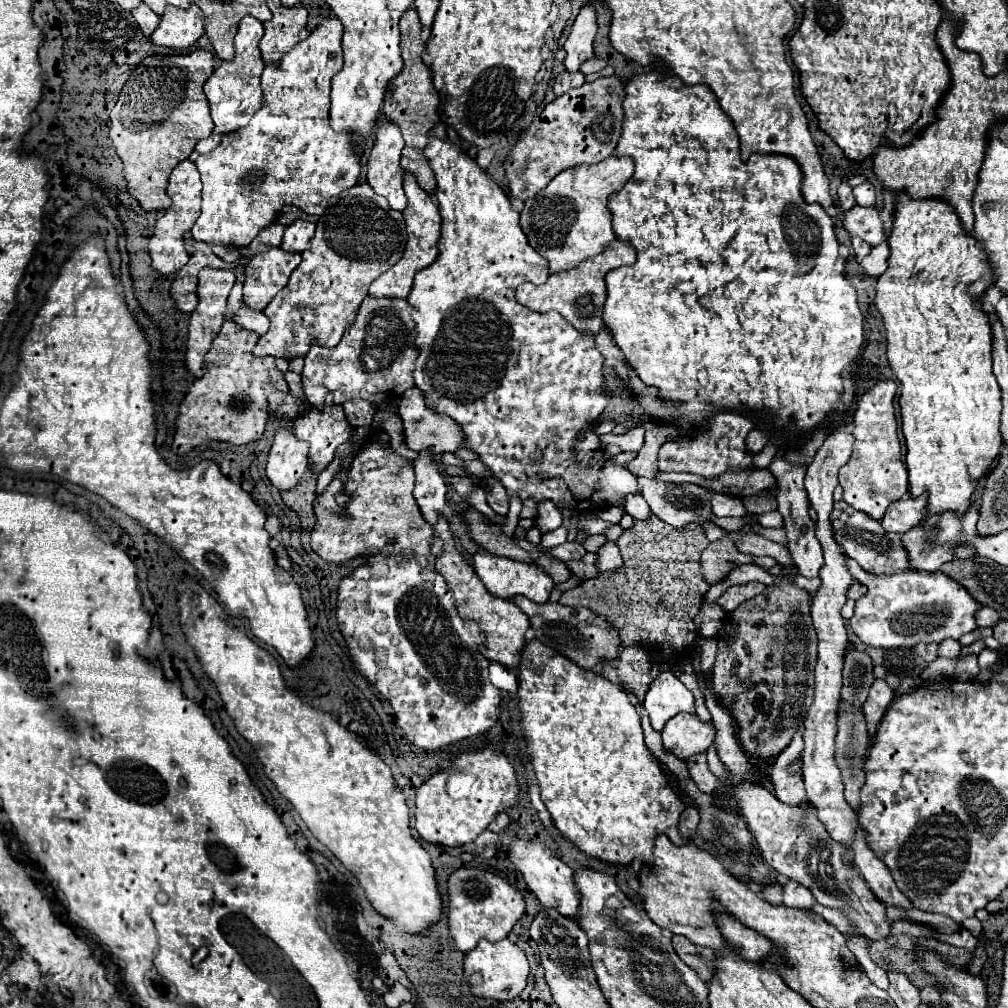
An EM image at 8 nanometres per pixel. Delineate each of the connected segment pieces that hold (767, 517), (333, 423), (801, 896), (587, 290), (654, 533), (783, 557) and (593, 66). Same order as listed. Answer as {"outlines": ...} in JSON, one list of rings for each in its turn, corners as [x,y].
{"outlines":[[[[778,510],[762,513],[757,516],[757,520],[766,528],[784,528],[784,520]]],[[[328,406],[324,412],[312,408],[292,422],[294,436],[310,444],[310,470],[320,474],[336,456],[336,448],[352,440],[352,426],[348,424],[342,406]]],[[[780,880],[784,886],[784,904],[794,906],[794,908],[810,908],[816,900],[808,888],[804,888],[796,880]]],[[[618,238],[610,246],[606,246],[602,254],[604,256],[588,258],[570,270],[550,274],[550,278],[540,286],[534,286],[530,282],[519,285],[515,293],[517,302],[536,312],[556,310],[562,314],[562,318],[566,318],[580,332],[596,336],[604,328],[602,310],[604,310],[604,300],[606,300],[606,284],[604,284],[606,272],[620,266],[631,266],[636,261],[634,246],[630,242],[618,240]]],[[[650,516],[646,522],[634,522],[632,530],[624,530],[616,544],[622,554],[624,568],[614,574],[602,572],[598,582],[586,582],[564,592],[560,602],[566,606],[584,606],[606,616],[608,622],[620,630],[622,648],[628,644],[644,646],[644,650],[654,654],[658,660],[668,660],[662,654],[662,642],[666,638],[674,642],[676,652],[682,652],[698,636],[694,616],[708,592],[708,584],[700,574],[700,556],[710,540],[698,524],[676,530],[656,516]]],[[[742,532],[740,538],[736,540],[736,548],[742,554],[750,554],[750,556],[776,556],[776,562],[786,564],[786,566],[794,566],[792,556],[790,556],[786,546],[780,546],[772,540],[766,540],[754,532]]],[[[590,58],[590,60],[586,60],[586,62],[580,66],[580,72],[582,72],[582,74],[592,74],[592,72],[600,72],[604,66],[606,66],[604,60],[600,60],[600,58]]]]}

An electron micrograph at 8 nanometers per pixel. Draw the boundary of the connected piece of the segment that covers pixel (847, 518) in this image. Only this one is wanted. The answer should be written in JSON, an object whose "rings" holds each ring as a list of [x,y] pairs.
{"rings":[[[844,500],[834,502],[834,508],[830,512],[830,522],[834,530],[834,538],[842,546],[842,550],[854,558],[866,572],[870,574],[896,574],[902,570],[908,570],[908,558],[906,550],[900,542],[898,534],[888,534],[880,522],[870,520],[866,514],[854,510]]]}

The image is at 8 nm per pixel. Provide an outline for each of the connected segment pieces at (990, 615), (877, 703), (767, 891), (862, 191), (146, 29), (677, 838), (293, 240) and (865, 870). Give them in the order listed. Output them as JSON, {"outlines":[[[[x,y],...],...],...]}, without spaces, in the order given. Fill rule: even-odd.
{"outlines":[[[[984,606],[984,608],[980,608],[978,610],[978,614],[976,614],[976,624],[980,626],[980,628],[994,628],[994,624],[998,622],[998,612],[994,612],[992,608],[988,608],[988,606]]],[[[874,680],[870,686],[868,700],[864,704],[864,716],[866,716],[866,728],[870,738],[874,738],[876,728],[888,708],[888,704],[894,700],[894,690],[886,684],[886,680]]],[[[762,886],[762,896],[770,904],[782,904],[782,886]]],[[[864,182],[854,188],[854,198],[858,206],[874,206],[876,202],[876,188],[870,182]]],[[[140,4],[138,8],[134,8],[134,10],[132,10],[132,16],[136,18],[136,22],[138,22],[138,26],[140,26],[140,30],[142,30],[142,34],[144,34],[146,38],[154,32],[154,28],[158,28],[160,16],[154,14],[146,4]]],[[[538,640],[528,642],[528,646],[524,648],[518,672],[520,672],[520,676],[518,676],[518,696],[520,696],[518,698],[518,708],[522,710],[522,722],[520,722],[520,726],[524,728],[524,732],[528,736],[528,744],[532,748],[530,758],[532,758],[532,764],[534,764],[534,770],[536,770],[536,776],[538,776],[538,784],[540,784],[540,798],[542,798],[544,806],[548,808],[554,826],[560,830],[560,834],[564,838],[568,838],[574,846],[578,846],[584,854],[588,854],[592,858],[598,858],[598,860],[610,862],[610,864],[624,864],[624,866],[630,866],[634,860],[640,860],[644,866],[652,866],[652,862],[654,862],[654,858],[652,858],[654,838],[658,834],[668,836],[674,846],[682,846],[682,844],[690,842],[690,838],[682,836],[680,830],[678,830],[680,814],[684,812],[686,806],[678,798],[678,794],[672,790],[672,786],[670,786],[670,782],[668,782],[668,778],[666,778],[666,774],[662,770],[660,760],[646,748],[638,712],[636,712],[630,696],[618,684],[612,684],[612,682],[608,682],[606,678],[602,678],[602,676],[598,676],[594,672],[584,672],[574,662],[570,662],[568,658],[556,654],[554,650],[550,650],[548,646],[540,644]]],[[[296,220],[290,228],[286,228],[282,238],[282,248],[286,252],[304,252],[310,248],[312,238],[314,238],[314,224]],[[298,242],[304,242],[304,244],[298,244]]],[[[858,828],[852,852],[854,852],[854,864],[856,864],[858,872],[860,872],[860,876],[866,880],[868,888],[886,906],[896,906],[896,908],[902,908],[902,910],[912,908],[908,898],[902,896],[902,892],[896,888],[896,882],[894,882],[890,870],[868,848],[864,836],[866,836],[866,832],[862,828]]]]}

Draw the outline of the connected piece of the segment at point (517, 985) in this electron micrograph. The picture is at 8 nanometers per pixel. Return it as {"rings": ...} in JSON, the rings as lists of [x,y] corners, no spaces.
{"rings":[[[508,938],[500,942],[480,940],[478,946],[465,955],[464,976],[470,985],[471,992],[482,998],[494,1000],[512,1000],[526,988],[528,978],[528,960],[520,946],[512,944]]]}

